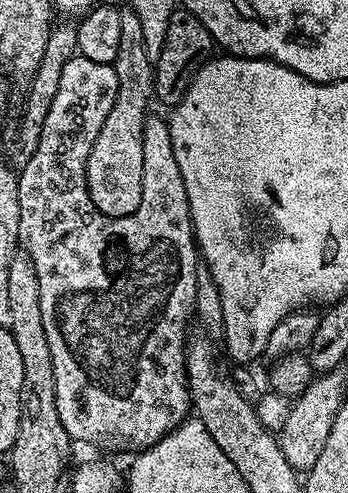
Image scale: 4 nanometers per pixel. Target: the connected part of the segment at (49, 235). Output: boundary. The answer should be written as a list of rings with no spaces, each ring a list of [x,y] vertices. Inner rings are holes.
[[[79,55],[71,57],[62,67],[62,79],[58,79],[58,95],[54,95],[54,103],[50,103],[50,115],[46,115],[46,123],[42,127],[42,139],[38,139],[38,151],[34,151],[34,155],[30,155],[30,159],[18,173],[20,179],[18,183],[18,207],[20,208],[20,222],[18,223],[19,248],[30,255],[30,259],[34,263],[34,275],[38,277],[38,303],[42,303],[42,327],[46,327],[46,343],[50,343],[50,359],[54,363],[54,391],[56,392],[56,402],[58,403],[58,419],[62,419],[62,427],[66,427],[69,438],[73,442],[85,441],[88,445],[117,445],[120,449],[143,451],[159,443],[170,430],[175,429],[190,413],[192,392],[188,389],[188,372],[184,366],[184,355],[186,352],[186,338],[190,333],[190,330],[188,330],[188,316],[189,319],[193,316],[195,307],[195,271],[198,262],[198,246],[196,244],[196,234],[192,232],[192,216],[190,215],[190,207],[188,206],[186,183],[182,179],[182,171],[178,171],[178,159],[174,159],[174,143],[170,143],[170,127],[165,118],[155,117],[155,115],[149,115],[144,118],[144,138],[142,139],[142,151],[144,152],[142,203],[138,207],[138,211],[134,211],[125,217],[107,217],[106,215],[102,215],[102,211],[98,211],[98,207],[88,198],[88,194],[85,193],[85,188],[88,185],[86,183],[86,165],[80,165],[80,153],[76,153],[76,149],[84,149],[84,153],[90,155],[90,143],[93,142],[93,137],[88,137],[88,89],[115,89],[118,91],[118,75],[115,68],[109,63],[94,63],[94,59],[86,59]],[[60,325],[88,325],[88,329],[92,329],[92,325],[96,325],[96,329],[100,329],[100,325],[116,325],[116,329],[120,329],[120,325],[124,325],[124,333],[60,333]]]

